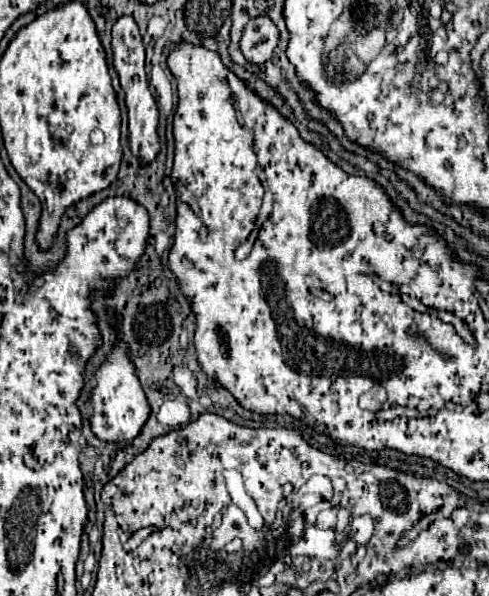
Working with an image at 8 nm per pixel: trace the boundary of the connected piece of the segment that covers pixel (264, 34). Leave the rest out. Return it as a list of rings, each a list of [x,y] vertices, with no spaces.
[[[258,16],[258,18],[252,18],[244,28],[240,46],[244,56],[250,62],[262,64],[272,58],[272,52],[278,46],[278,40],[280,40],[280,32],[276,24],[268,16]]]

